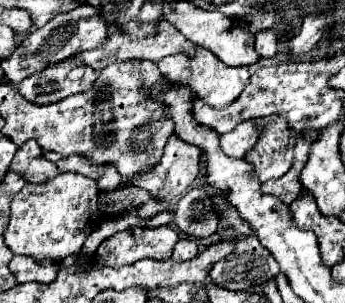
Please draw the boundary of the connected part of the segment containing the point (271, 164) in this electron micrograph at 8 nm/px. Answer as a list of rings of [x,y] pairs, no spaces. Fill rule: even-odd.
[[[274,115],[262,125],[256,145],[246,153],[246,161],[254,167],[254,177],[258,181],[278,179],[290,169],[298,135],[300,133],[280,115]]]

